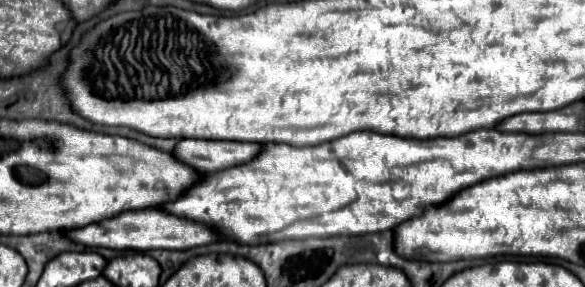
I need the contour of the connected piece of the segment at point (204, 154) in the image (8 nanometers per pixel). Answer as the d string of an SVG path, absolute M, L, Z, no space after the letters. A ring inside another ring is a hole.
M183 138L177 142L173 156L197 172L217 172L249 162L257 152L259 144L251 142L209 142Z

